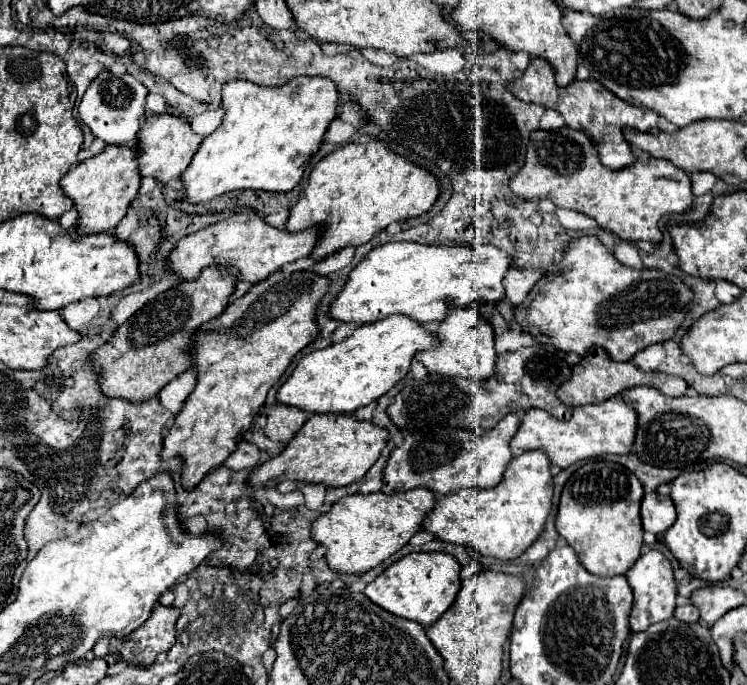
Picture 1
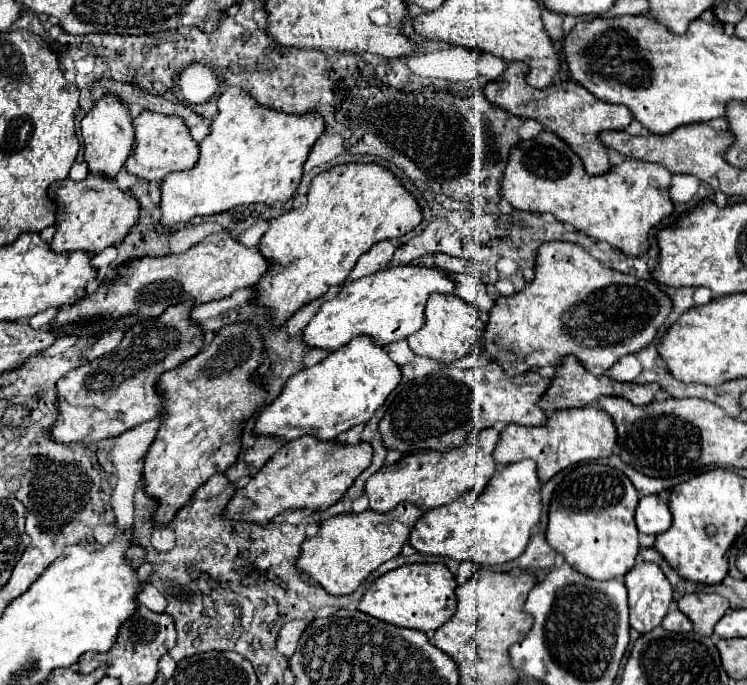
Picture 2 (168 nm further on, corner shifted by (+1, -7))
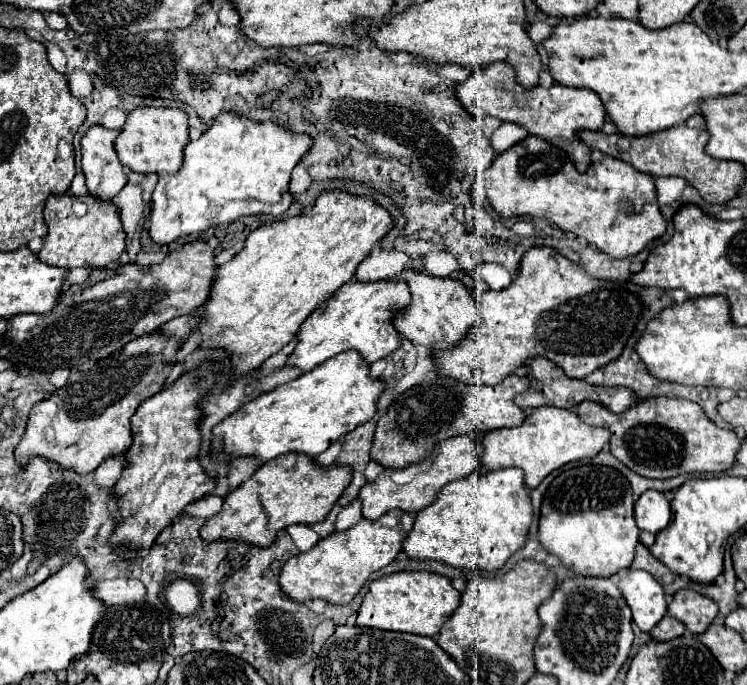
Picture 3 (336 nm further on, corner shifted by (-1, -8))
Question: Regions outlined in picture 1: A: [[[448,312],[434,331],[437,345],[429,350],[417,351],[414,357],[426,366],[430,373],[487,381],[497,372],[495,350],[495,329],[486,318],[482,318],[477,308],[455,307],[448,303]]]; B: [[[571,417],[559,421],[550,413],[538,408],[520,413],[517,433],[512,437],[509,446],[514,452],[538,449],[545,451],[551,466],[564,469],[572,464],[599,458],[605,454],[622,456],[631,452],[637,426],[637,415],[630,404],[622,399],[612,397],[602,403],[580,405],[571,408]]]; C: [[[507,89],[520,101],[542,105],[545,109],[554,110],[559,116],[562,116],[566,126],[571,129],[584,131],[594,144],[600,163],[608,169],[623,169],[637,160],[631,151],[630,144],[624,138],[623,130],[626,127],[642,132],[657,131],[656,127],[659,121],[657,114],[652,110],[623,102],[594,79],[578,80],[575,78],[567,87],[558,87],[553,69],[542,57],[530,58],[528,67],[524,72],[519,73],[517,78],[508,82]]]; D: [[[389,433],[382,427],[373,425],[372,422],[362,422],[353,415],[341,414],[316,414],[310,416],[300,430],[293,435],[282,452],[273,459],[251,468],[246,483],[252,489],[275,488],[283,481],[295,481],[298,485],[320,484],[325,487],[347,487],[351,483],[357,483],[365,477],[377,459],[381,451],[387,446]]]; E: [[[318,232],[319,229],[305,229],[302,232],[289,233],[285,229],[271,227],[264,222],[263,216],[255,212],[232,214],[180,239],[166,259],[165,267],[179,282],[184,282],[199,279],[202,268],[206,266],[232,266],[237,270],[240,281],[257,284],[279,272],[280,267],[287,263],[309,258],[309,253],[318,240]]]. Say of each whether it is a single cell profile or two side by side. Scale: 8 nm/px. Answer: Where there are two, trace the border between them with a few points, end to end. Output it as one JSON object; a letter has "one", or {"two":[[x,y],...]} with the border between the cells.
{"A":"one","B":"one","C":"one","D":"one","E":"one"}

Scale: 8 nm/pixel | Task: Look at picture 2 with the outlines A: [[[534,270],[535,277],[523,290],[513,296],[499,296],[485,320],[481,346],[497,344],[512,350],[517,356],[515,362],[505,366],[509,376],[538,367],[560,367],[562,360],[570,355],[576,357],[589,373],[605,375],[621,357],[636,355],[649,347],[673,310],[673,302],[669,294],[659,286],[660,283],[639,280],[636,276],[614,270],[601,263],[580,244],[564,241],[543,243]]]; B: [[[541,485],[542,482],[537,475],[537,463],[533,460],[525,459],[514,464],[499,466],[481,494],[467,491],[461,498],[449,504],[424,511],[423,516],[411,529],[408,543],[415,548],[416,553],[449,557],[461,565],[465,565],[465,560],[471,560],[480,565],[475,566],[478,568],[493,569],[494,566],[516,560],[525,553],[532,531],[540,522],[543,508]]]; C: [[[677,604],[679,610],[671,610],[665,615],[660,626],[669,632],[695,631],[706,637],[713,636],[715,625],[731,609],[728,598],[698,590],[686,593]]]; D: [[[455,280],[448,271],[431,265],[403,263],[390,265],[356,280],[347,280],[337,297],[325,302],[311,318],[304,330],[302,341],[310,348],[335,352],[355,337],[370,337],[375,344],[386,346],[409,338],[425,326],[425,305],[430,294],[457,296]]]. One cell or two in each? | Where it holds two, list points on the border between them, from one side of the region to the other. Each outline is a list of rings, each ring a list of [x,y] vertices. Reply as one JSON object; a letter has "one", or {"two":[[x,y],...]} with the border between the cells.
{"A":"one","B":"one","C":{"two":[[679,609],[692,623],[694,630]]},"D":"one"}

